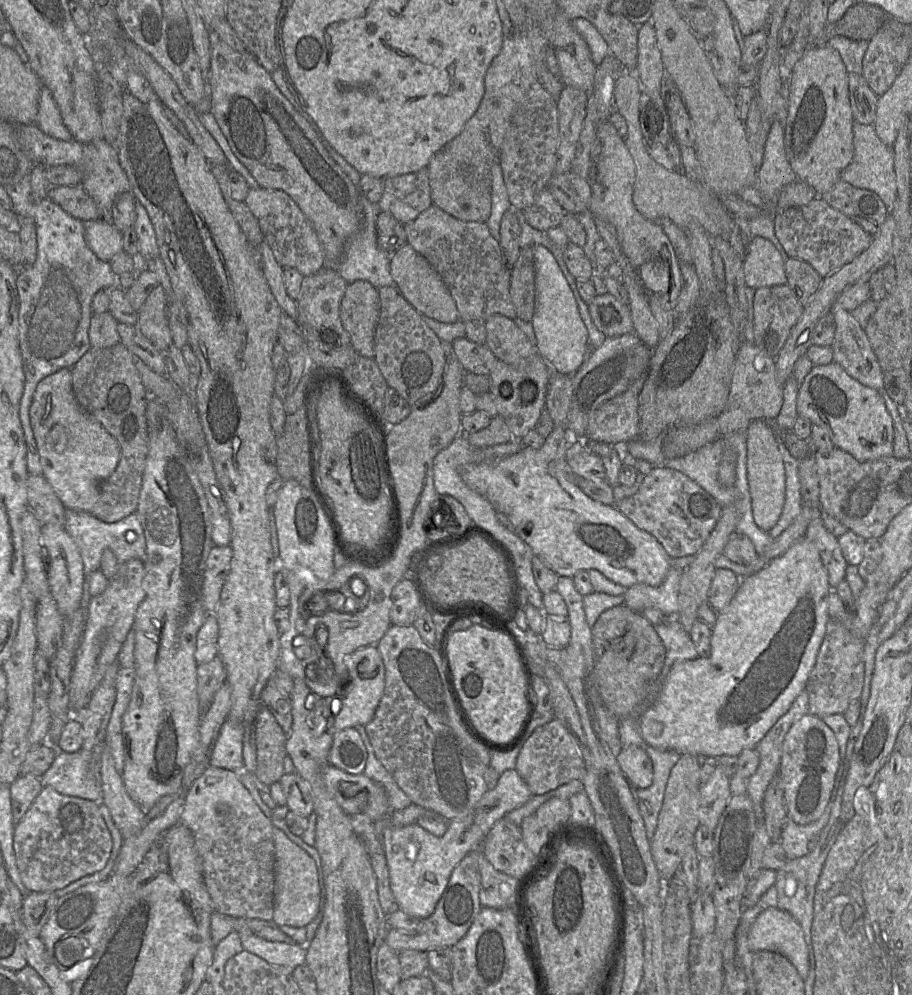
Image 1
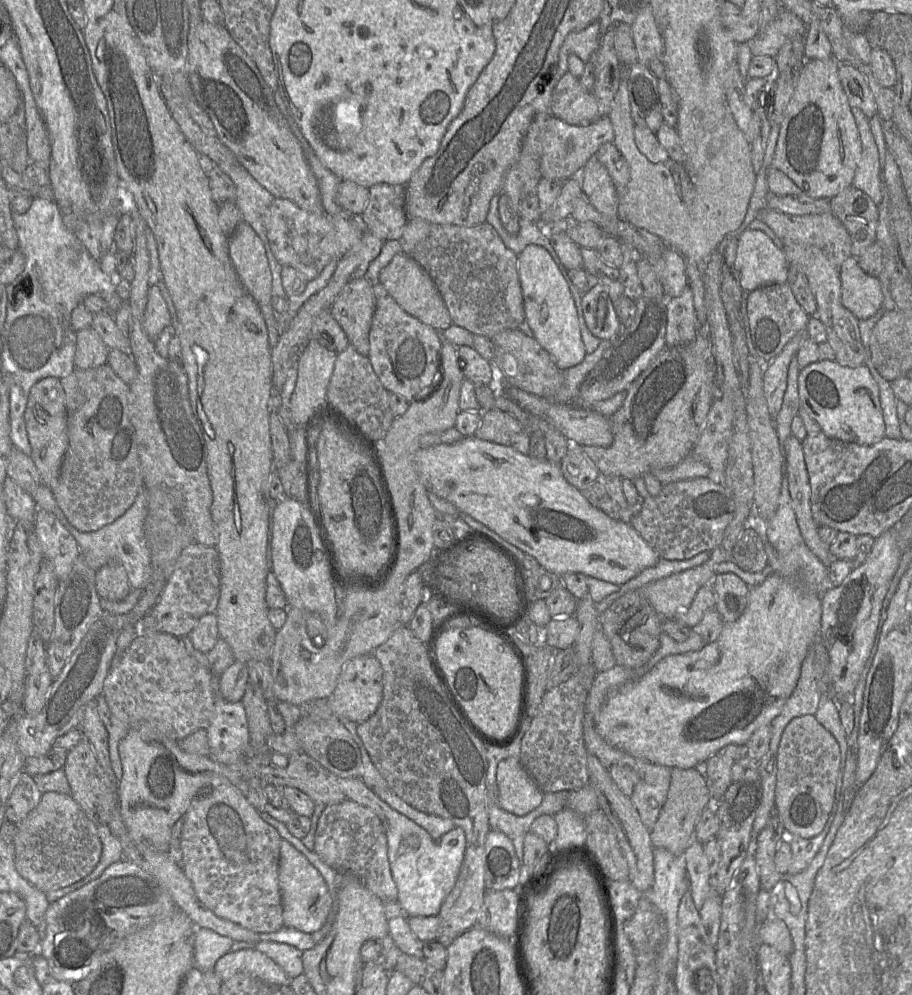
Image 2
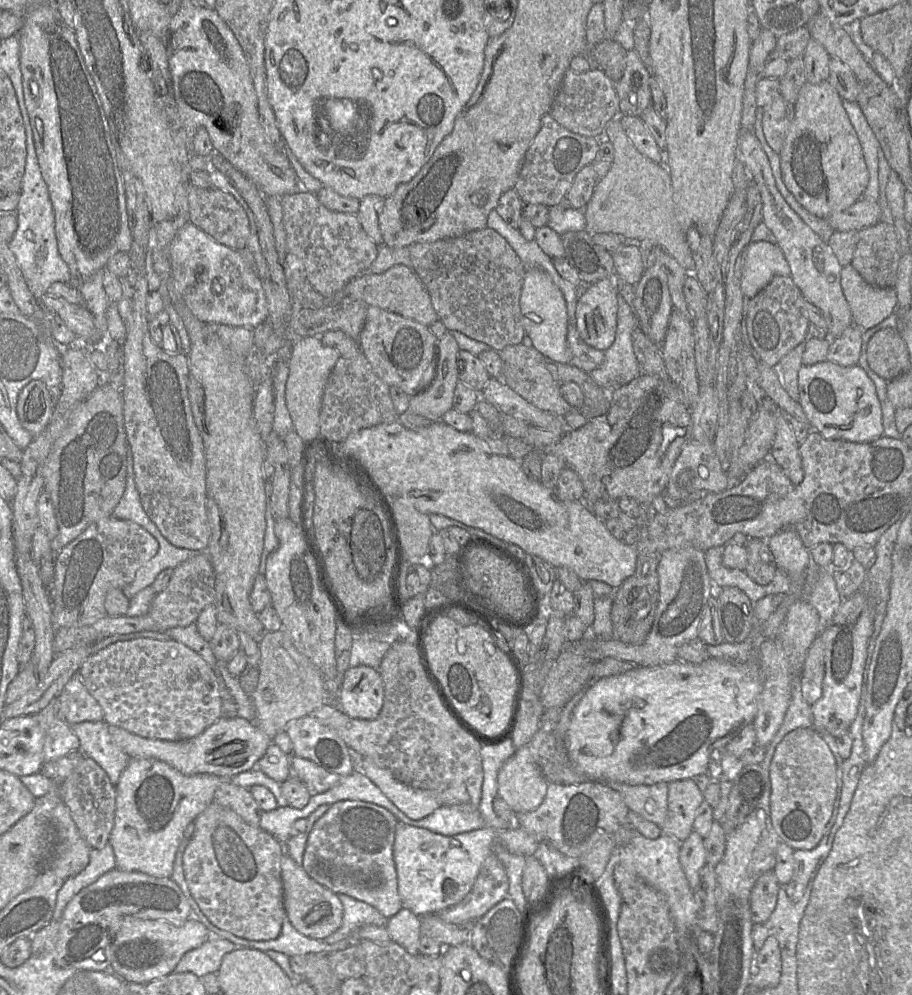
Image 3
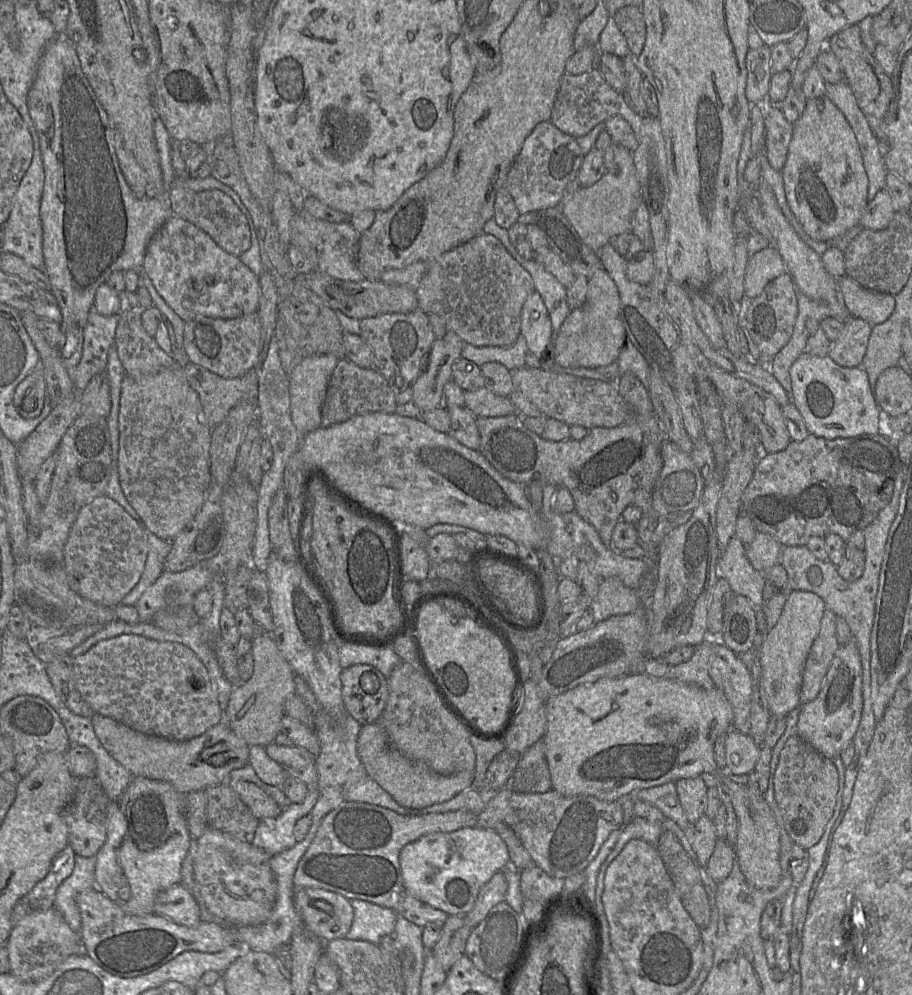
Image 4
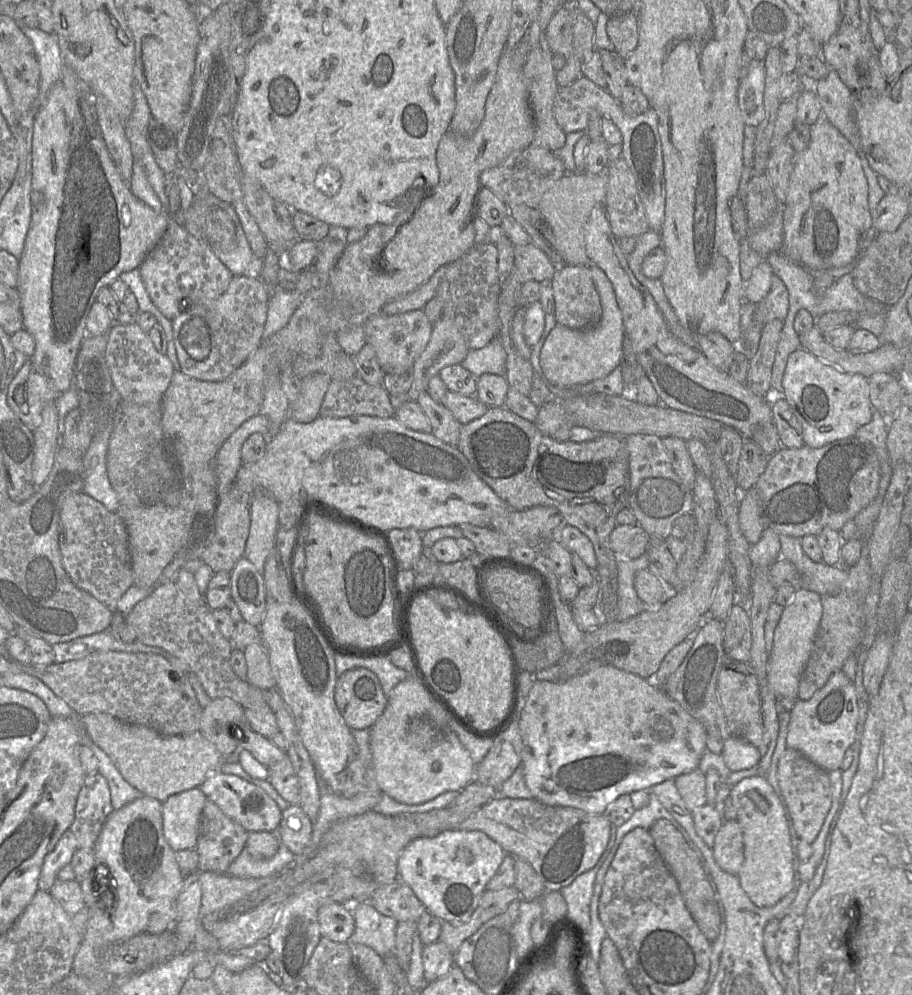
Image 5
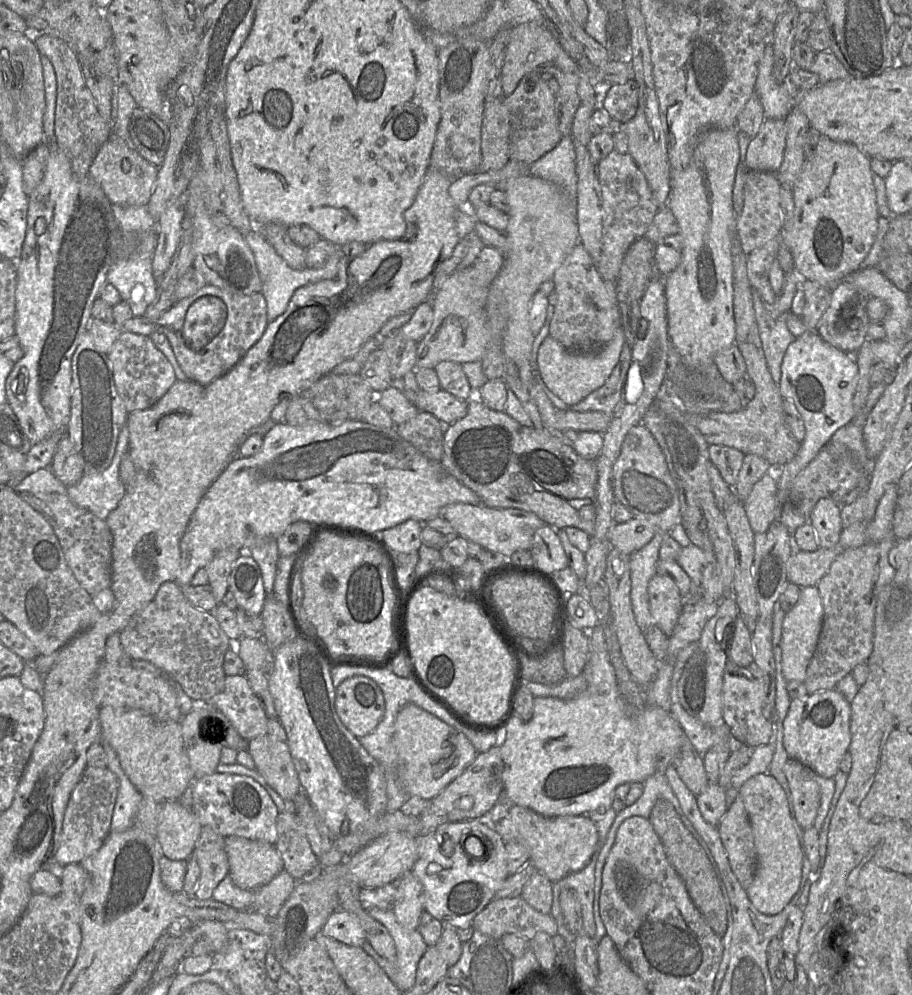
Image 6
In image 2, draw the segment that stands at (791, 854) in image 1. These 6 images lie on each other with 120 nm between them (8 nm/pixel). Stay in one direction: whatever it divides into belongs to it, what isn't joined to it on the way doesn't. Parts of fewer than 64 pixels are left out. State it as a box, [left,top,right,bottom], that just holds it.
[788,799,840,875]

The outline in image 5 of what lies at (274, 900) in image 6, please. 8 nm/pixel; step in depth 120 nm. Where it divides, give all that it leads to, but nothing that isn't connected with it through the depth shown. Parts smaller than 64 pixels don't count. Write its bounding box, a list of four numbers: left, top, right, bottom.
[227,840,295,879]

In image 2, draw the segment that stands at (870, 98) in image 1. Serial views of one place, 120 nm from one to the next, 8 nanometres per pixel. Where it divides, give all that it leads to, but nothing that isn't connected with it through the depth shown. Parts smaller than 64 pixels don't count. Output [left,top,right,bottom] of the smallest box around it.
[838,63,878,119]

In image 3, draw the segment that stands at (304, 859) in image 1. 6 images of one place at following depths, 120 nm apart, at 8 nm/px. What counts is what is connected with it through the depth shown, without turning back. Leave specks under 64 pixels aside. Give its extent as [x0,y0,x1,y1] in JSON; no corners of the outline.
[281,852,343,939]

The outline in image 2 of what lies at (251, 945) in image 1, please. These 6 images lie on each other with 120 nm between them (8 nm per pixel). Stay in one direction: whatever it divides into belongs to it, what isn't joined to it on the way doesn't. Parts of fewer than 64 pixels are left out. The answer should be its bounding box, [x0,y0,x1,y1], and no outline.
[256,941,303,979]

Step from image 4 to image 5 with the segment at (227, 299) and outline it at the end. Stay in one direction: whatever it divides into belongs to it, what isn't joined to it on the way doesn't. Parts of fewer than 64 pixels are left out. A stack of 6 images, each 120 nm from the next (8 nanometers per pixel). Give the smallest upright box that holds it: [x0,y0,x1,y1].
[139,220,234,320]

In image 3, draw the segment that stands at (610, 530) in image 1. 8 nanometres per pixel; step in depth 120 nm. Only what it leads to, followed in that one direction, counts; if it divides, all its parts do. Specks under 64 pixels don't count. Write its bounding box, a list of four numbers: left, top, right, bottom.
[336,420,637,589]

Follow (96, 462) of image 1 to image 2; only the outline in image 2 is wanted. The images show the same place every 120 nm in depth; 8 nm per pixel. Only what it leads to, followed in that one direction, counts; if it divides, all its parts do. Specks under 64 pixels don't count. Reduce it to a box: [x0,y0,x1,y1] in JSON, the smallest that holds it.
[24,377,68,486]

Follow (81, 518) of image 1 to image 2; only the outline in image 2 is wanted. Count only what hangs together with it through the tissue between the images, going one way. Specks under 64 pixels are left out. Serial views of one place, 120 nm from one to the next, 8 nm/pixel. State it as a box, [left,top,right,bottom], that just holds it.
[29,484,153,590]

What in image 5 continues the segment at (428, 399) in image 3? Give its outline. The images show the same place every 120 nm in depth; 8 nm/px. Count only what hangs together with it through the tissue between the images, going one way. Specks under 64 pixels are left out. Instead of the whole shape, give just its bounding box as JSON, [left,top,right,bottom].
[409,315,469,396]

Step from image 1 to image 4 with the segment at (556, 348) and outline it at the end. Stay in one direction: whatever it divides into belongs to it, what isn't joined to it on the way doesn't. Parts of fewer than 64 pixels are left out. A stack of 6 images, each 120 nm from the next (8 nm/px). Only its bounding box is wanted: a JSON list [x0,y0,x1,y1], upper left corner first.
[520,290,552,360]

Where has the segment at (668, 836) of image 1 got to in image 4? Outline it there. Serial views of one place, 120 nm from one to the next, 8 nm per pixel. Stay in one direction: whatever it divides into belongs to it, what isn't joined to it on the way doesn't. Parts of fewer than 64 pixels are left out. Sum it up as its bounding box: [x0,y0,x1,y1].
[676,775,708,825]

